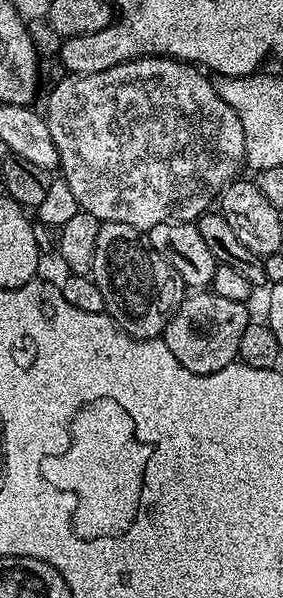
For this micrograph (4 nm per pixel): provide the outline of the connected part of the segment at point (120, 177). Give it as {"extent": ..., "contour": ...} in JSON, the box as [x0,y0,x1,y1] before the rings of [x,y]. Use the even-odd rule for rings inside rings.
{"extent":[46,56,245,230],"contour":[[[142,56],[139,60],[125,60],[110,70],[102,70],[94,74],[69,74],[64,76],[52,88],[48,96],[48,112],[46,119],[50,126],[50,138],[54,138],[54,146],[58,150],[60,166],[59,175],[70,186],[74,198],[78,198],[80,211],[94,214],[105,224],[122,222],[126,226],[134,226],[147,230],[167,220],[195,221],[213,207],[220,193],[241,175],[240,167],[245,167],[242,123],[234,109],[219,96],[217,85],[205,75],[199,67],[185,61],[166,56]]]}

